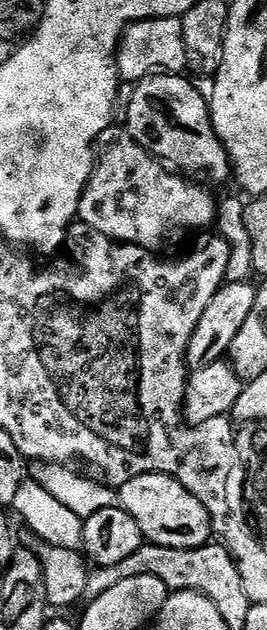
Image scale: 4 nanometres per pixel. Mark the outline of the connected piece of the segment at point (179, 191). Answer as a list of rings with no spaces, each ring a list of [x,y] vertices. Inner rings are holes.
[[[110,126],[96,140],[92,176],[80,202],[79,222],[119,243],[160,249],[171,235],[179,231],[200,233],[217,220],[217,196],[191,181],[196,182],[169,169],[138,145],[123,126]]]

